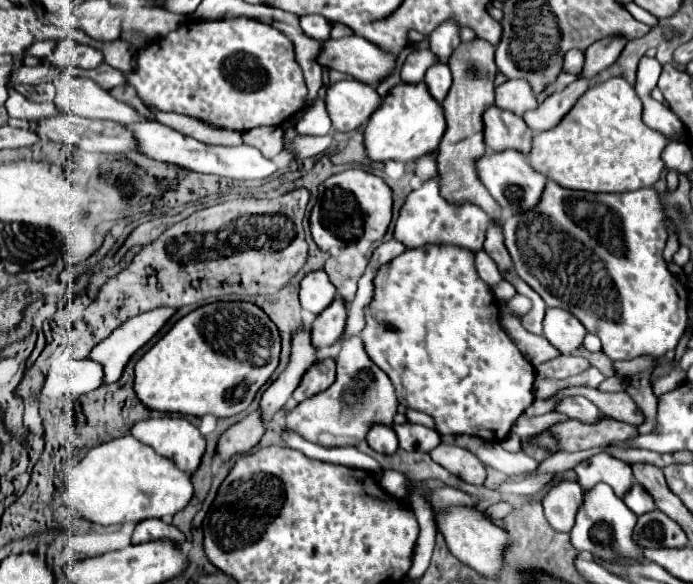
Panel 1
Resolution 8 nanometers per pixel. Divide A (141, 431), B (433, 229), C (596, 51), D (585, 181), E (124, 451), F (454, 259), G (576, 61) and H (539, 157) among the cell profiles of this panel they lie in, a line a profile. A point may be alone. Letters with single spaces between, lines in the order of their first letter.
A
B
C
D H
E
F
G

